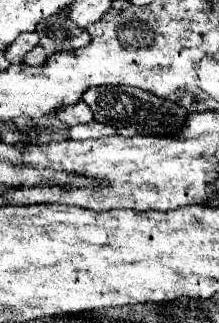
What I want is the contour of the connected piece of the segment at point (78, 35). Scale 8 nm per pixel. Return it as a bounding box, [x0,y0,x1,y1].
[25,16,91,66]

